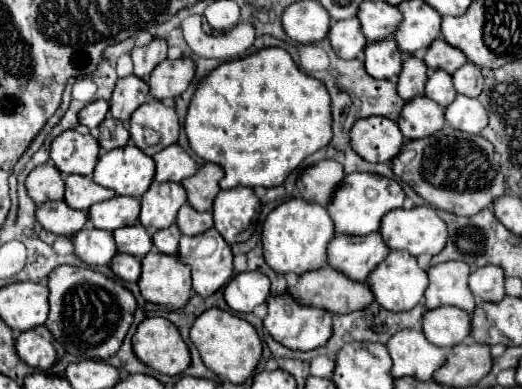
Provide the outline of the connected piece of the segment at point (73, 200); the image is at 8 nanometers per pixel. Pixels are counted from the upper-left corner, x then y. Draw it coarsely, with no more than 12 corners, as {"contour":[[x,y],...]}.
{"contour":[[66,176],[64,202],[76,210],[114,196],[90,176]]}

